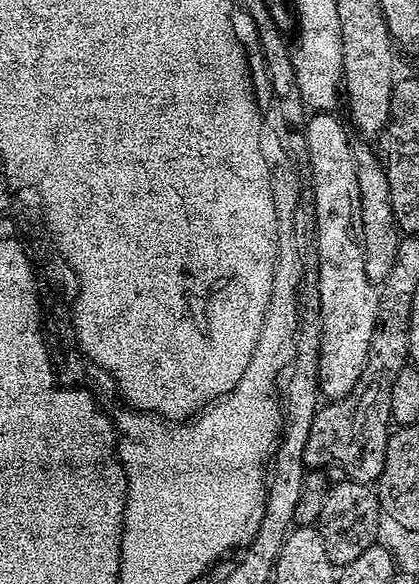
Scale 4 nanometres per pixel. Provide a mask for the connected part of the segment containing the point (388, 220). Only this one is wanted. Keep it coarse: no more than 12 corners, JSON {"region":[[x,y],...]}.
{"region":[[355,154],[366,279],[394,271],[402,234],[385,162]]}

